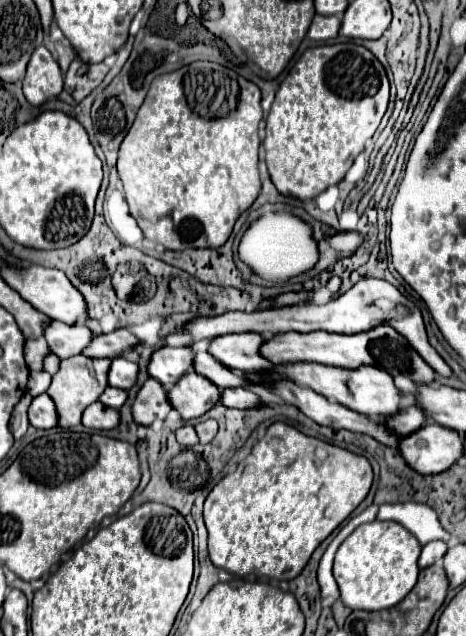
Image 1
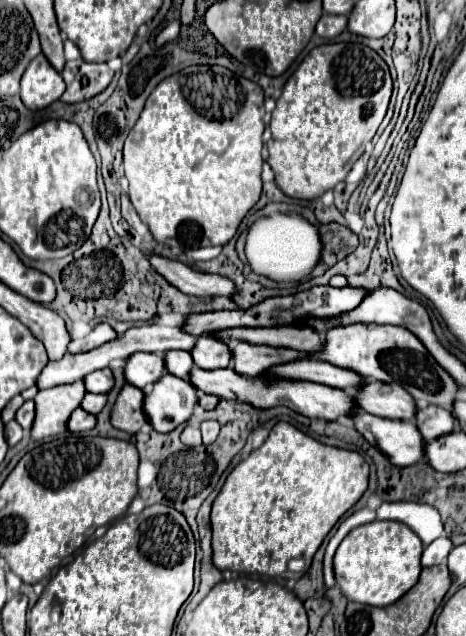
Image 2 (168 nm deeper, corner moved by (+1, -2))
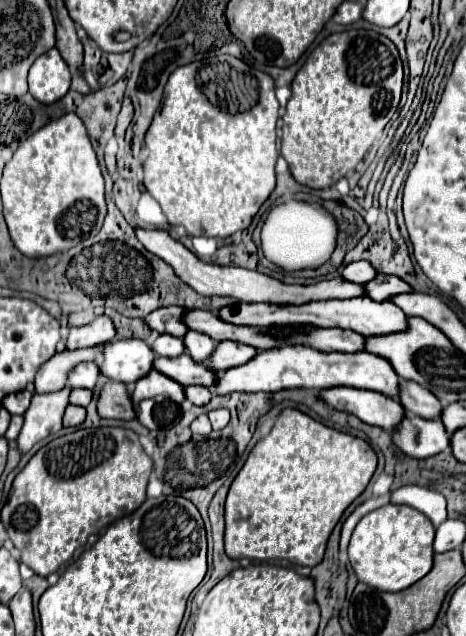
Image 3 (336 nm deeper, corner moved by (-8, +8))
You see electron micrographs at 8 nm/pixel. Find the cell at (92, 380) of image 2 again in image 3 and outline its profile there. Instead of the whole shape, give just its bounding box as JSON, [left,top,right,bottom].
[67,362,101,388]

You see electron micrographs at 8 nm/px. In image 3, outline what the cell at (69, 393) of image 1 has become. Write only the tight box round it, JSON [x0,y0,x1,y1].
[17,388,71,454]

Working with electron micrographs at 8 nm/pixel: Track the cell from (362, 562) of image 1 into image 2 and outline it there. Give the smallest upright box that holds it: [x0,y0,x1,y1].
[336,520,422,606]

